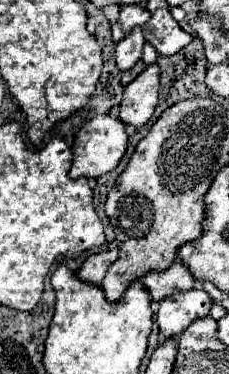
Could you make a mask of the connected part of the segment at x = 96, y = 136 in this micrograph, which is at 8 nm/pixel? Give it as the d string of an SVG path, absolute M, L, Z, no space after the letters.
M100 114L94 116L92 120L86 120L82 128L76 134L72 152L74 152L74 162L70 168L70 178L98 178L110 170L116 168L116 164L122 160L124 152L128 146L128 134L126 134L126 124L120 118L114 118L110 114Z

